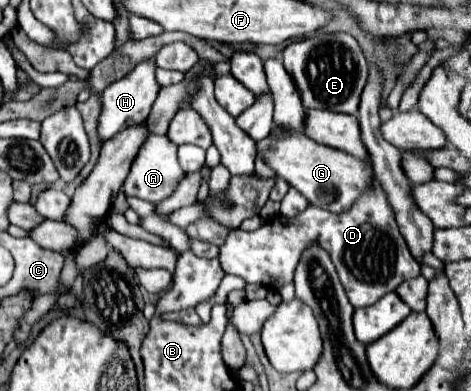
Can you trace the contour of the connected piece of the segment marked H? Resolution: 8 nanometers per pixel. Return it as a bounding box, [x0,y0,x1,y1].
[98,58,160,140]

